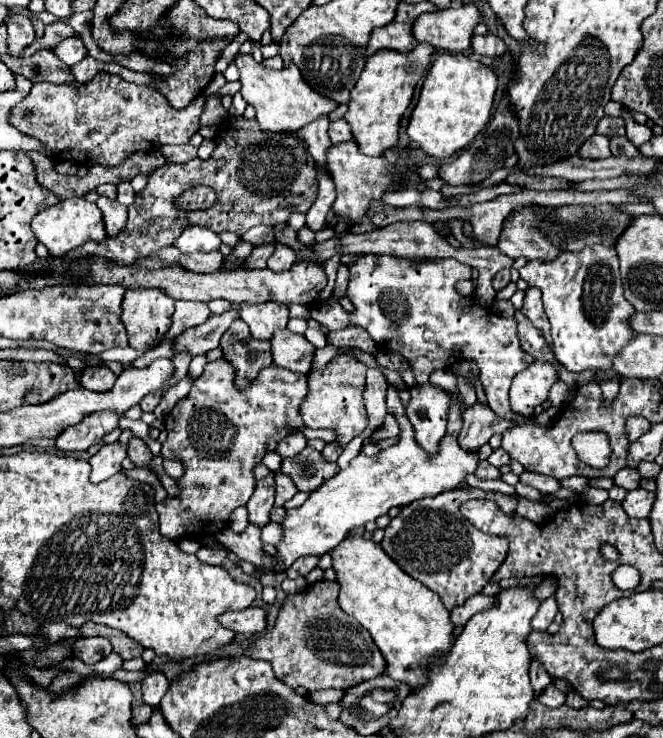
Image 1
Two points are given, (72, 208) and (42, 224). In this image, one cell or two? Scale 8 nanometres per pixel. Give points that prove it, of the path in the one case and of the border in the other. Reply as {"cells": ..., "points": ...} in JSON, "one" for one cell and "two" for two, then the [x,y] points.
{"cells":"one","points":[[55,224]]}

